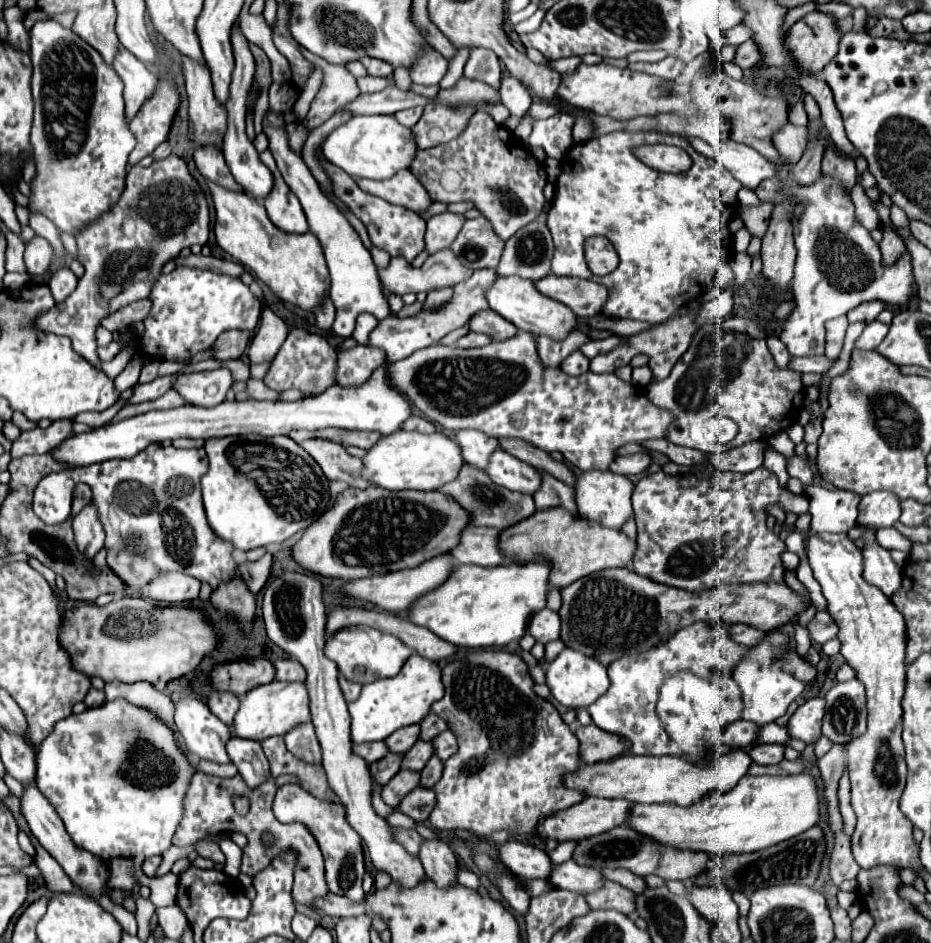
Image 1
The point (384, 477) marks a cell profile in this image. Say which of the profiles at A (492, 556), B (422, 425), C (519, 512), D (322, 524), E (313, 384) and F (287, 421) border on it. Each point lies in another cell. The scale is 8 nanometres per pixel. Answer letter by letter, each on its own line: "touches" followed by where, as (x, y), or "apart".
A: apart
B: touches (419, 431)
C: touches (453, 479)
D: touches (404, 490)
E: apart
F: touches (392, 432)

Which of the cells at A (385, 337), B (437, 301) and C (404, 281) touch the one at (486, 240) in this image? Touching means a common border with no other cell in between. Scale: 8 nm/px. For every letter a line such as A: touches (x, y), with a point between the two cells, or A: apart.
A: touches (484, 268)
B: apart
C: touches (460, 260)

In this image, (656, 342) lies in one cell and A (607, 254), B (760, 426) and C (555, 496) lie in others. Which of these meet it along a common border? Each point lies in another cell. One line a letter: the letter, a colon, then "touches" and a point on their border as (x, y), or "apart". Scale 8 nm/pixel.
A: apart
B: touches (678, 358)
C: apart

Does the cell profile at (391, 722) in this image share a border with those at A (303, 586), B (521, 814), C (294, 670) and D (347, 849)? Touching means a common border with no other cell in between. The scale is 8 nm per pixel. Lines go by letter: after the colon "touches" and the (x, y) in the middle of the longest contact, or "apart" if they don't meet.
A: touches (350, 724)
B: touches (443, 688)
C: apart
D: apart

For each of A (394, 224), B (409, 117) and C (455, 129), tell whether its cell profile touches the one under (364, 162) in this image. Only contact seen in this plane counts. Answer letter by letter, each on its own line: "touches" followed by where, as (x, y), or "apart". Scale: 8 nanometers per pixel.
A: touches (334, 163)
B: touches (400, 122)
C: touches (414, 137)

